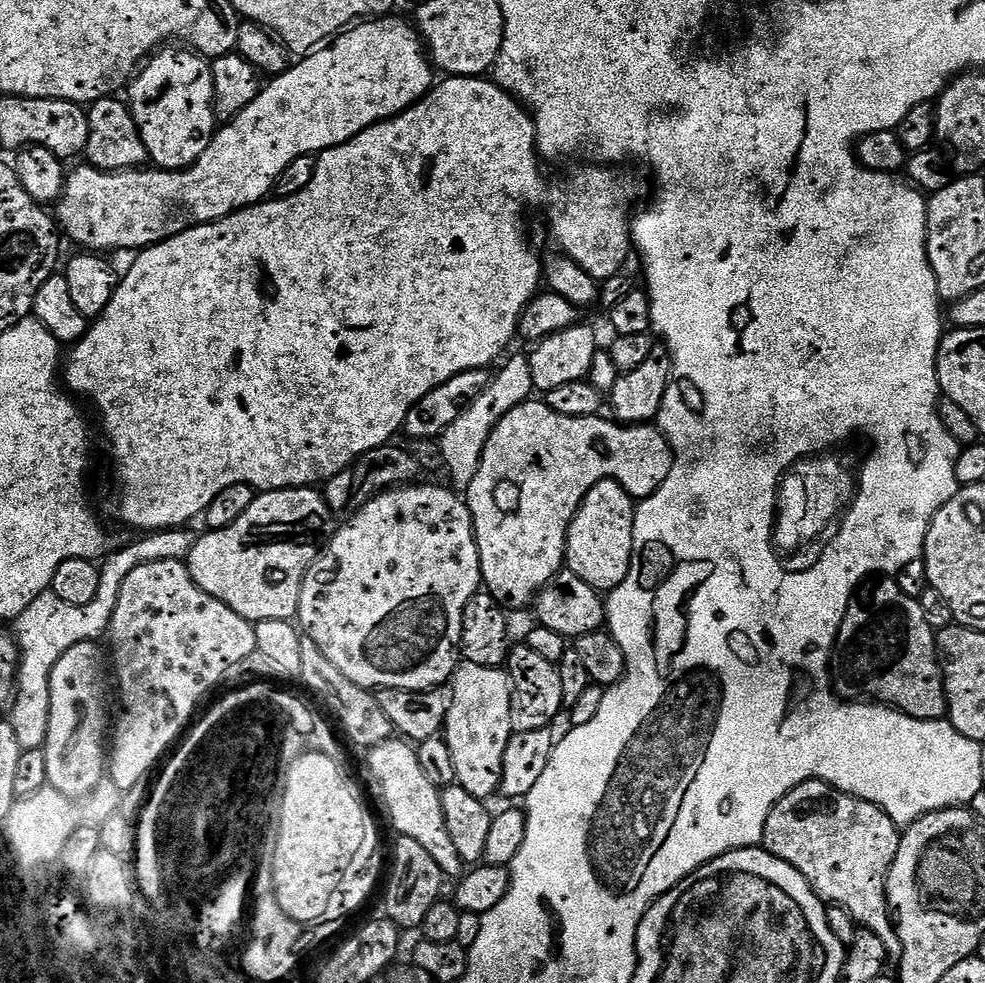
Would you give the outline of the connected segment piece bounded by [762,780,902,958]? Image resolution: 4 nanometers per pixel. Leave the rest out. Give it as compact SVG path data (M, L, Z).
M805 780L770 810L762 846L770 854L782 858L782 862L790 862L790 866L810 882L825 905L842 906L863 931L873 932L882 940L889 957L896 958L900 954L900 939L888 907L888 871L898 854L901 835L901 829L877 804L840 792L820 780Z

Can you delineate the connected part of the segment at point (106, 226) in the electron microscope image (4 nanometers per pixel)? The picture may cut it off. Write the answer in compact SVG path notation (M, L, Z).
M396 14L368 18L297 59L281 76L269 79L261 87L258 98L254 98L254 102L233 120L227 121L213 136L210 146L206 146L202 158L188 168L179 168L177 172L166 172L155 166L130 168L127 172L103 172L91 166L76 168L73 172L71 169L58 201L58 224L63 235L81 244L84 247L81 249L96 254L109 254L115 248L143 250L194 226L221 220L240 208L249 208L269 199L278 182L278 174L282 174L294 158L316 156L328 148L344 144L381 120L391 120L405 112L432 91L434 64L420 32L409 21L408 24L399 20Z

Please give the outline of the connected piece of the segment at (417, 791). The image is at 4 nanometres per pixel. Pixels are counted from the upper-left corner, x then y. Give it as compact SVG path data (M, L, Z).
M393 738L367 749L366 756L373 778L384 787L384 808L397 828L395 831L406 838L414 838L414 842L422 845L433 856L434 862L438 862L445 877L459 877L462 861L450 838L450 830L446 830L446 818L442 814L440 801L441 789L436 788L430 778L426 778L418 763L415 747L403 739Z

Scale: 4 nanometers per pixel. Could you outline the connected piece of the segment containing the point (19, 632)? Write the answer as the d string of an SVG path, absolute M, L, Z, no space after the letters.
M169 528L167 532L153 532L141 535L141 540L128 544L125 548L117 547L103 561L100 568L100 585L98 594L94 594L94 602L86 606L70 606L70 602L62 602L58 594L51 590L38 594L26 610L14 621L16 646L20 649L20 668L16 671L16 691L10 705L10 723L14 726L14 734L18 737L21 750L43 748L46 734L50 726L50 674L62 654L70 650L70 646L78 646L78 642L99 641L107 633L110 618L114 614L114 606L118 606L118 594L122 590L122 582L130 575L130 570L142 566L146 562L159 560L184 560L188 551L194 546L197 538L195 531L184 528Z

